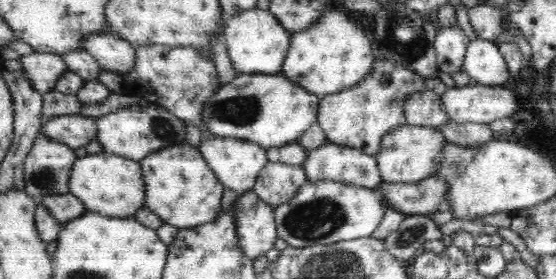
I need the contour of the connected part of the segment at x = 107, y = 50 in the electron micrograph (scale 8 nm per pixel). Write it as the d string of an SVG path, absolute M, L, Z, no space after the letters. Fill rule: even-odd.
M114 33L86 35L82 49L92 54L101 69L123 76L133 67L136 54L135 46Z

